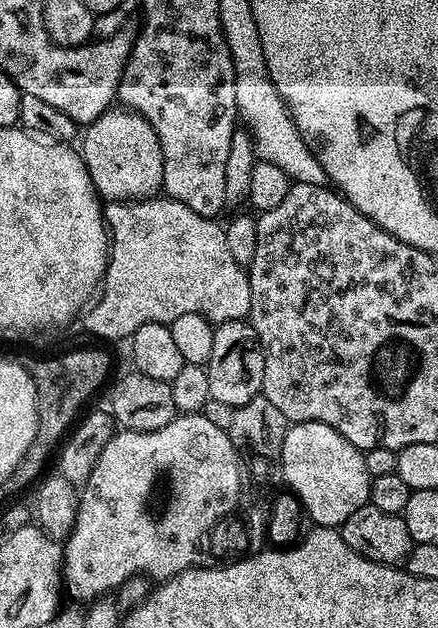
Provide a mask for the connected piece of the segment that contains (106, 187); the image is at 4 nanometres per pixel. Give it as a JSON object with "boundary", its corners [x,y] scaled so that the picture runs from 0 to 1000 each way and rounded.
{"boundary":[[[260,169],[217,194],[208,194],[192,205],[180,223],[180,240],[187,258],[199,264],[208,290],[217,296],[221,311],[233,320],[263,318],[338,318],[342,312],[361,311],[372,299],[372,239],[345,194],[301,172]]]}

